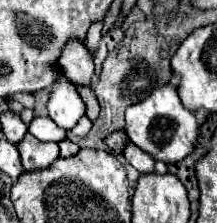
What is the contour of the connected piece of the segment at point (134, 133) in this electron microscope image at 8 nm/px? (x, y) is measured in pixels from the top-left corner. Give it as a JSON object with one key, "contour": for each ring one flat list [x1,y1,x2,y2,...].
{"contour":[[164,84,156,88,146,100,132,104,126,110,126,134,130,142,134,142,138,148,148,152,154,160,162,160,166,164,174,164,184,160,192,150,196,148,198,136,200,136,200,122,196,118,196,112,188,110,180,96,176,84]]}

